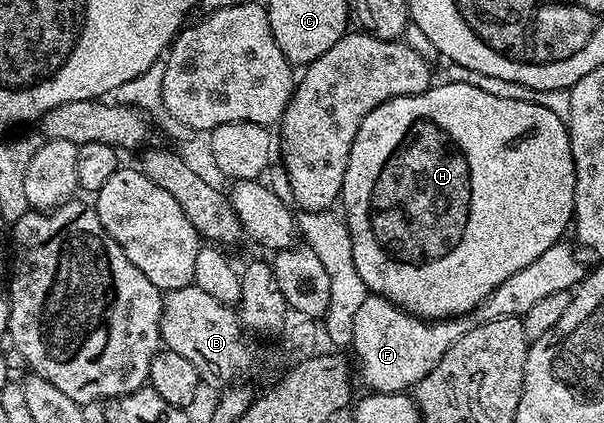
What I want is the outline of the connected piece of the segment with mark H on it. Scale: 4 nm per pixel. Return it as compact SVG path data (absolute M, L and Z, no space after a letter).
M439 82L426 92L392 98L376 106L376 110L372 110L372 114L368 114L368 118L360 122L360 130L356 130L356 142L352 142L348 170L344 174L340 204L341 207L346 207L344 219L352 238L352 258L356 262L356 274L360 274L366 289L373 295L391 300L403 312L433 322L462 318L473 313L506 278L512 278L516 270L524 270L524 266L536 262L536 258L540 258L540 254L544 254L548 246L559 243L574 218L575 190L576 174L567 121L556 118L552 110L544 110L544 106L536 106L532 102L496 98L496 94L487 94L476 86Z

